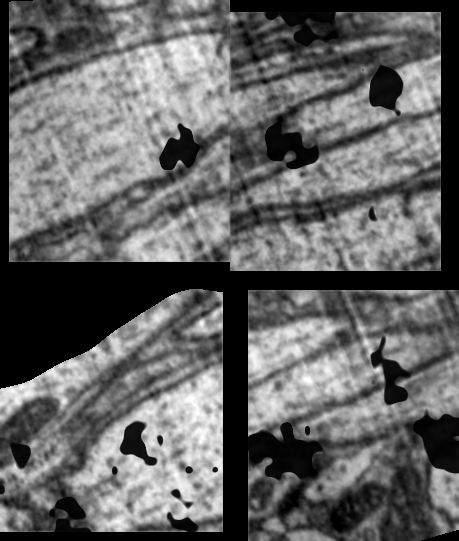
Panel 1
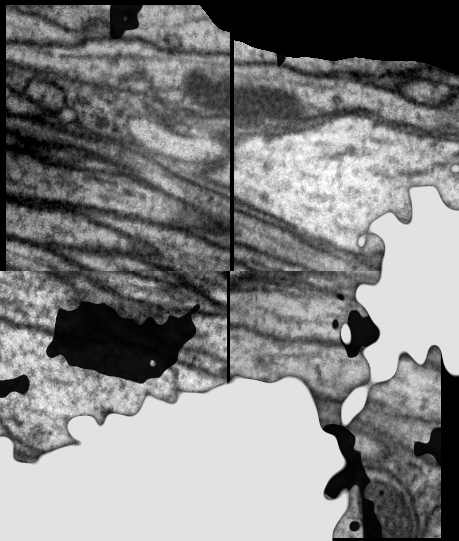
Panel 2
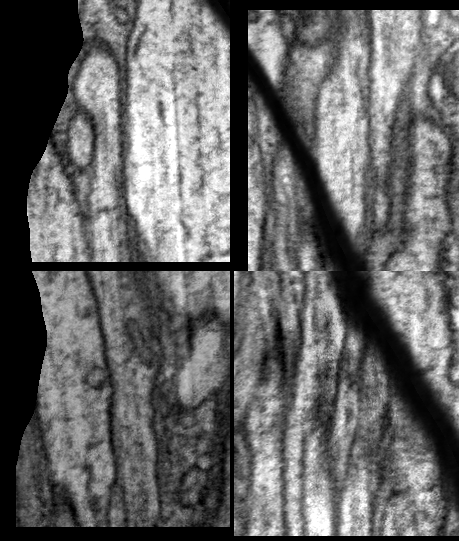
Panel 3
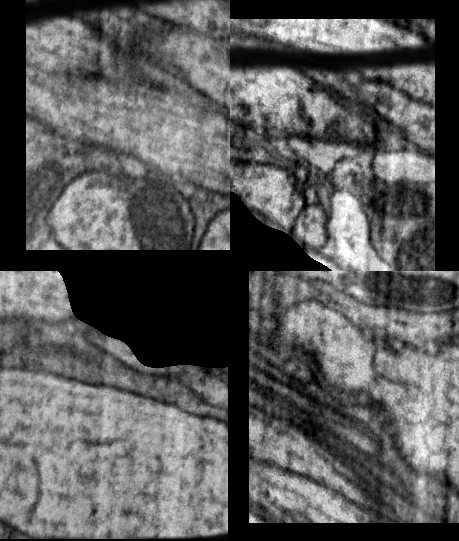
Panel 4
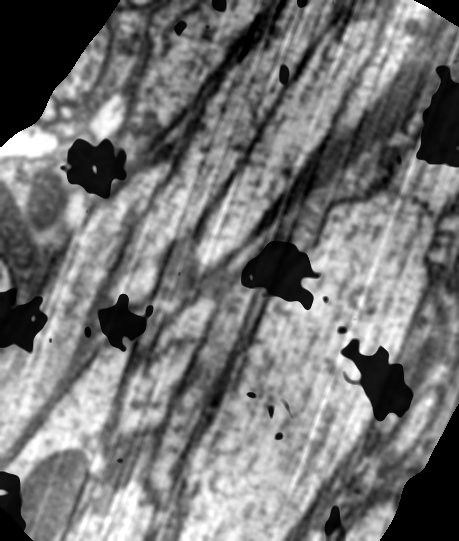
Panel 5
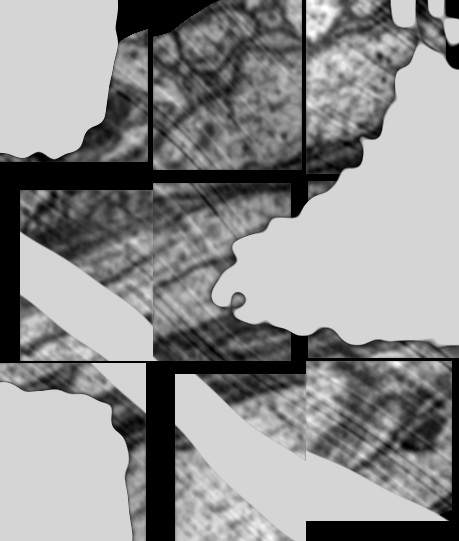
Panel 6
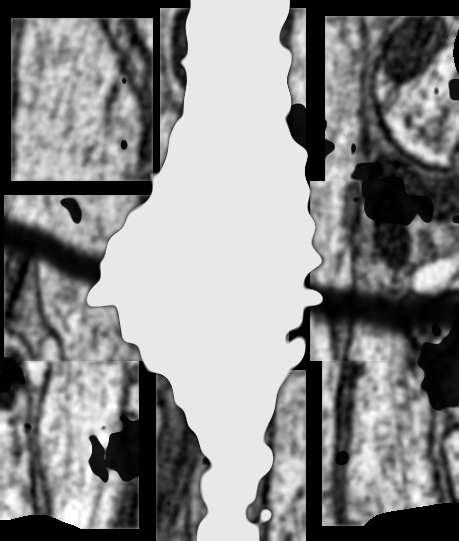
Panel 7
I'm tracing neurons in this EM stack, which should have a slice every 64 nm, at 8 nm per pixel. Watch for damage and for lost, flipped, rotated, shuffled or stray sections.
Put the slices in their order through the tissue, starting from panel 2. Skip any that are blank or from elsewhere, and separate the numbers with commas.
2, 3, 6, 1, 4, 5, 7

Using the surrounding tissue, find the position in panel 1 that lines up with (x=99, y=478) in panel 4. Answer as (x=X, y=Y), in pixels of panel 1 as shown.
(x=29, y=174)

